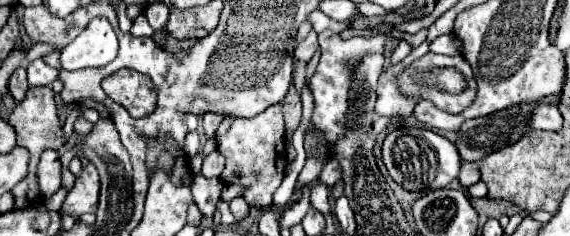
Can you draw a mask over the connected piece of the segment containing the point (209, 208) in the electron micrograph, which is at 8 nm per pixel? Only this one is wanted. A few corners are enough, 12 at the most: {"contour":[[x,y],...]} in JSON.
{"contour":[[193,178],[191,194],[205,218],[213,218],[223,183]]}

